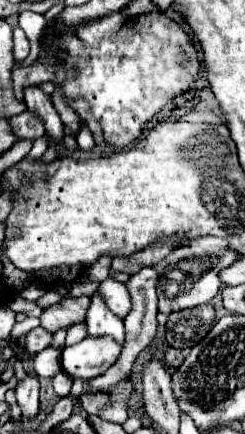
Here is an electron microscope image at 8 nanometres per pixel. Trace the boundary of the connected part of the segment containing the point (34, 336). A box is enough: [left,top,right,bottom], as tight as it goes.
[25,327,53,353]

